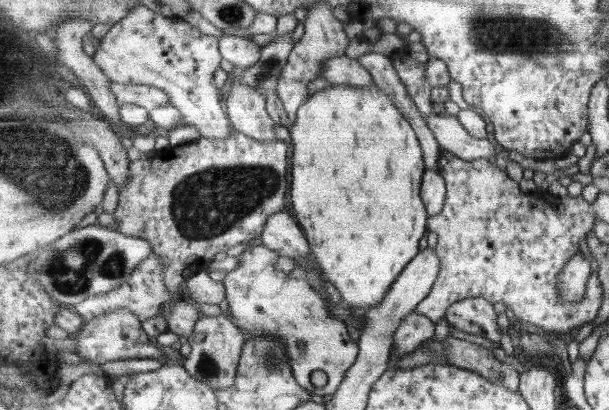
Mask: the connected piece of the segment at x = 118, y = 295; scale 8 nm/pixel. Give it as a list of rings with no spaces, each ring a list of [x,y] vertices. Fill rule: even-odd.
[[[154,253],[147,256],[144,262],[141,262],[131,274],[131,277],[123,283],[117,290],[107,294],[99,294],[88,297],[85,301],[78,303],[74,308],[79,315],[83,316],[86,322],[95,319],[100,315],[117,311],[118,309],[128,309],[137,315],[141,321],[147,321],[151,317],[157,317],[161,313],[163,303],[168,301],[175,302],[177,299],[165,285],[166,281],[166,265],[164,259]]]

